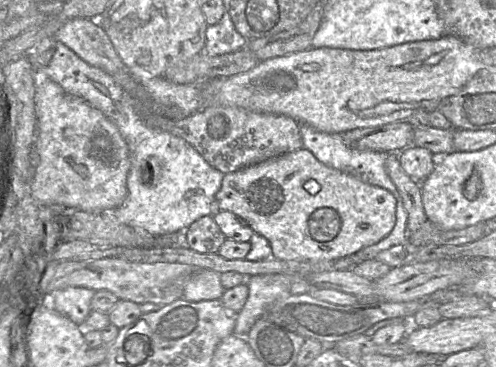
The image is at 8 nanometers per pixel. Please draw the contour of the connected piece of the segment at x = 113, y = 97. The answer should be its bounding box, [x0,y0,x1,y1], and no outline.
[26,41,225,236]

